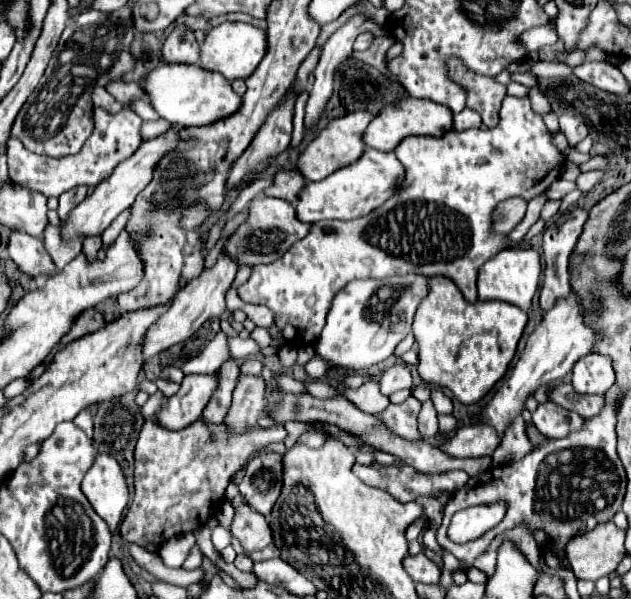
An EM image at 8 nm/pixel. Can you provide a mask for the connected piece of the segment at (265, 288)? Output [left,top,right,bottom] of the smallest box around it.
[239,96,563,346]

